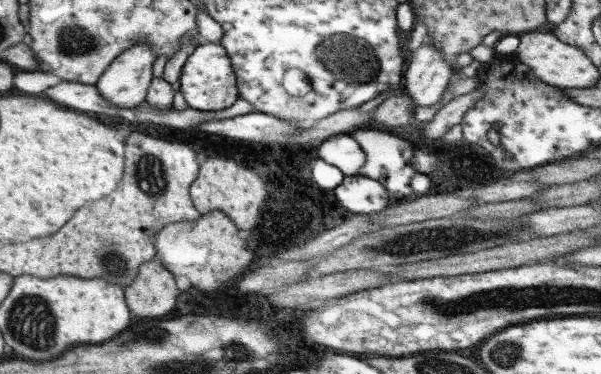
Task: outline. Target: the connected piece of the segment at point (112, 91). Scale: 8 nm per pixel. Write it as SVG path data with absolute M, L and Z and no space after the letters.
M135 43L133 47L121 51L121 55L117 55L112 63L109 63L109 66L94 83L98 94L115 109L124 109L125 111L135 109L139 103L145 101L144 97L152 80L151 67L155 59L151 47L147 47L147 44L143 43Z

